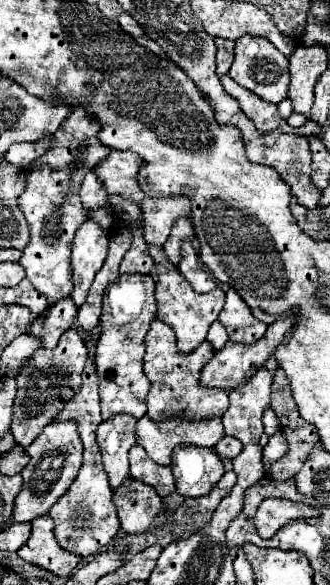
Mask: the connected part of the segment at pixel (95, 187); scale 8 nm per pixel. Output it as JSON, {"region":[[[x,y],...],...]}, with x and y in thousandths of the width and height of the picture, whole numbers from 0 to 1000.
{"region":[[[282,292],[264,296],[264,303],[252,306],[239,337],[245,337],[252,357],[264,357],[270,364],[282,364],[288,357],[306,357],[306,354],[330,344],[330,337],[324,337],[324,330],[318,330],[318,320],[300,313],[300,306],[288,303]]]}

